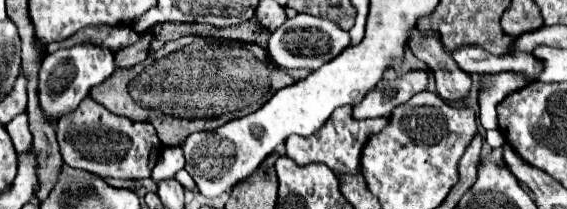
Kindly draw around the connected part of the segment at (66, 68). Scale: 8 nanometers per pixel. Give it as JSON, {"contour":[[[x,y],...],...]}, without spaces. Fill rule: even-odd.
{"contour":[[[93,42],[75,44],[73,48],[47,54],[39,72],[39,100],[43,112],[49,118],[53,118],[53,122],[57,122],[63,114],[75,110],[79,102],[89,94],[89,90],[99,82],[107,80],[113,74],[113,70],[115,70],[113,52]]]}

